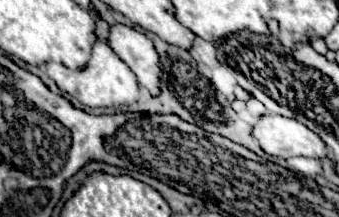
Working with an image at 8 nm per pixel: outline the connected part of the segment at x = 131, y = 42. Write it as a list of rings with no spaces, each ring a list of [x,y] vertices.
[[[111,23],[107,41],[109,41],[109,47],[131,67],[139,83],[149,87],[151,95],[157,95],[159,75],[161,75],[159,55],[153,43],[145,37],[145,33],[123,23]]]

